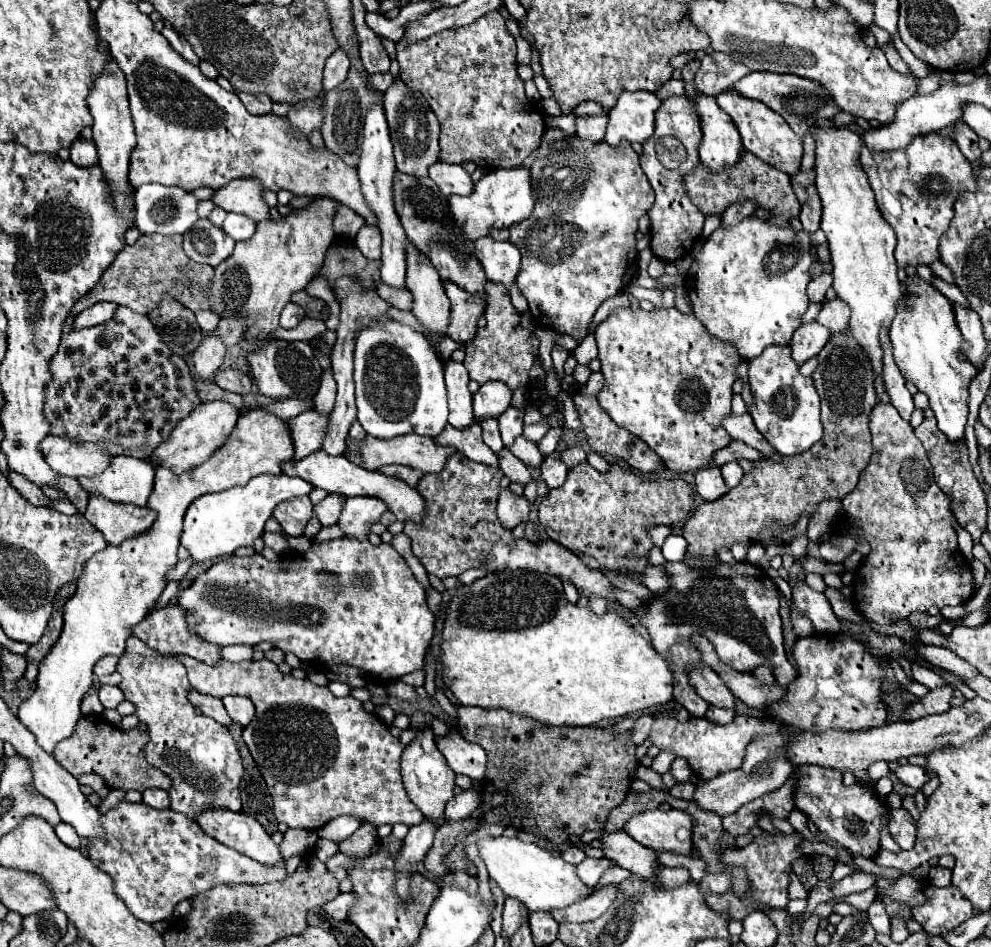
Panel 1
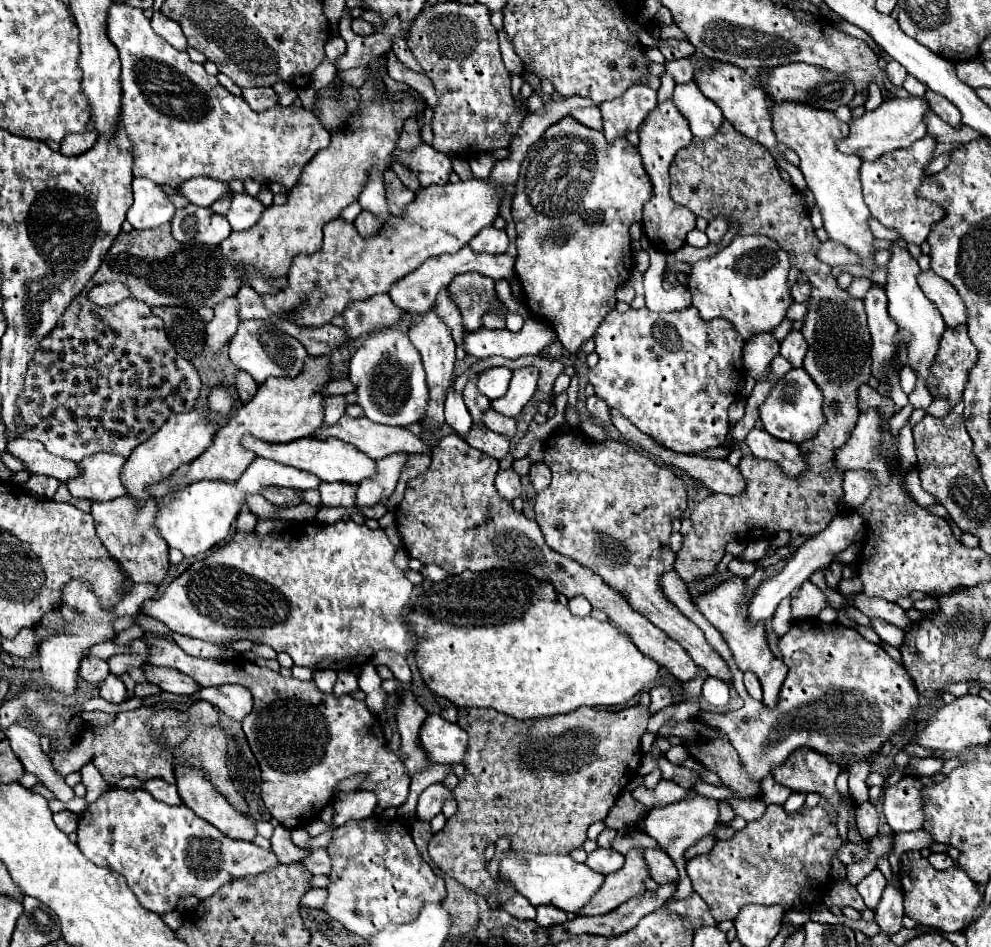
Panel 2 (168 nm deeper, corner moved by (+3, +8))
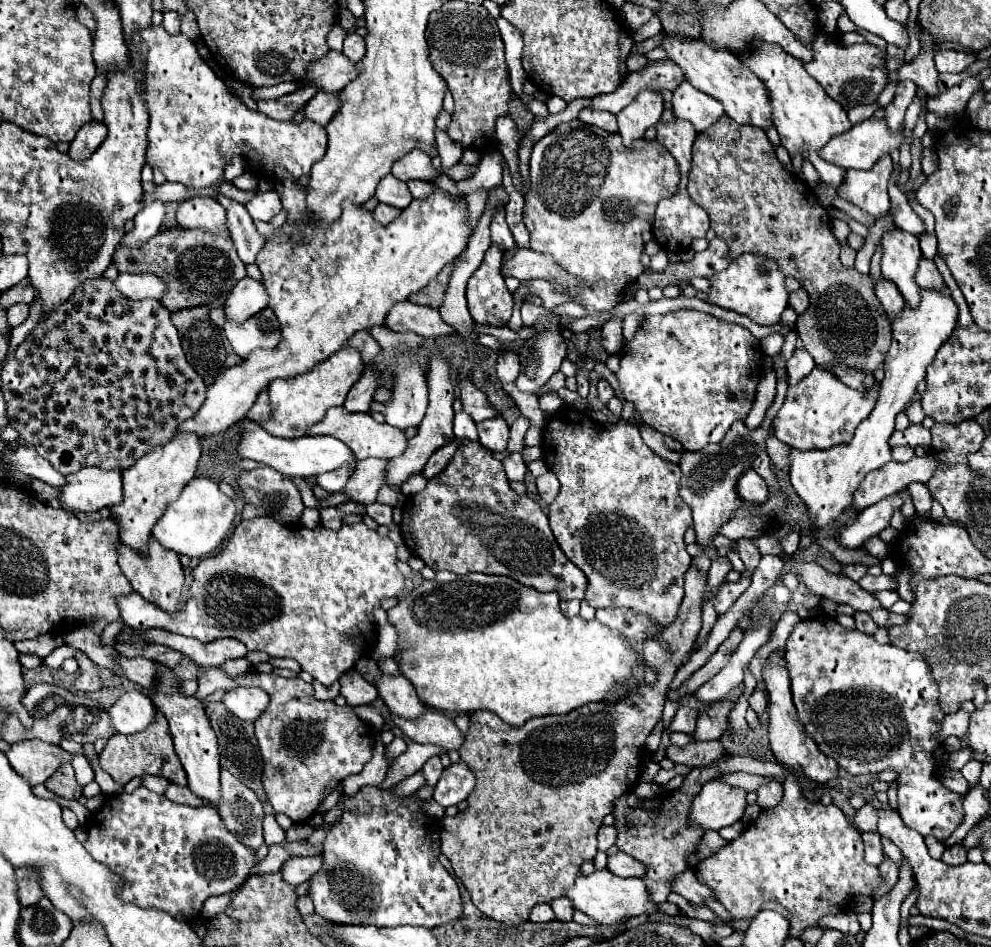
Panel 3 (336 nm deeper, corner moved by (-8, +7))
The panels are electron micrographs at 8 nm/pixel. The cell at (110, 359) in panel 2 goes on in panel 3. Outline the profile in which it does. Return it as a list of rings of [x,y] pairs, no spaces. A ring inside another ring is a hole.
[[[107,278],[85,280],[83,288],[79,288],[79,292],[75,292],[75,296],[71,296],[71,300],[67,300],[67,304],[63,304],[63,308],[59,308],[59,312],[51,312],[51,320],[47,320],[47,336],[43,340],[35,340],[35,344],[23,342],[17,348],[15,358],[3,366],[3,394],[7,400],[7,416],[9,416],[11,426],[21,434],[21,438],[27,444],[31,444],[39,452],[39,456],[47,458],[59,472],[65,472],[65,474],[77,472],[83,466],[125,470],[129,466],[133,466],[141,456],[151,452],[151,448],[165,444],[167,438],[171,438],[177,432],[181,422],[193,418],[199,412],[201,404],[205,402],[205,394],[207,394],[207,384],[195,372],[195,368],[187,362],[187,358],[181,350],[179,332],[171,324],[169,316],[171,316],[171,312],[167,308],[163,308],[159,304],[159,300],[149,298],[149,300],[131,302],[131,300],[119,296],[115,292],[113,282]]]

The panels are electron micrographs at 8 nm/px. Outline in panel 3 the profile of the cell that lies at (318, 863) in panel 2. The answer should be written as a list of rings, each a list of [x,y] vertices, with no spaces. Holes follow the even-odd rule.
[[[295,856],[283,864],[283,878],[289,884],[299,886],[301,882],[311,880],[321,868],[323,868],[323,856],[311,856],[311,858],[309,856],[305,856],[305,858]]]

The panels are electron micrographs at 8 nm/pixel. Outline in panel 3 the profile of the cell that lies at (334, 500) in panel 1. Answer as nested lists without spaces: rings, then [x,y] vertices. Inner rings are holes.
[[[379,458],[363,460],[357,464],[355,472],[347,480],[343,494],[349,496],[351,502],[371,504],[377,498],[377,490],[383,486],[383,466],[387,462]]]

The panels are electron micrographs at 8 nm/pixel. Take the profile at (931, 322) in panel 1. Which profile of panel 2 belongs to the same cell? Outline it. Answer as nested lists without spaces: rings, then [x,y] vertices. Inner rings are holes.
[[[892,245],[890,247],[890,261],[886,263],[886,269],[888,269],[888,277],[886,277],[884,291],[888,295],[888,313],[896,321],[898,327],[908,329],[912,333],[912,341],[908,345],[908,361],[910,361],[910,367],[918,369],[918,373],[924,377],[924,381],[930,379],[934,385],[938,385],[938,381],[930,373],[930,367],[934,363],[934,355],[938,351],[940,337],[946,331],[944,319],[942,319],[940,311],[932,305],[932,301],[926,299],[924,293],[920,291],[918,281],[916,281],[916,275],[920,273],[920,267],[918,267],[916,259],[908,253],[908,249],[898,247],[898,245]]]

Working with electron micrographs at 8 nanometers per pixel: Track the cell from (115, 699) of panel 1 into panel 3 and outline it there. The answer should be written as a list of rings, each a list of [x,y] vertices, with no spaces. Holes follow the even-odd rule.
[[[139,690],[125,692],[109,710],[111,726],[117,734],[133,734],[141,732],[153,720],[155,706],[151,698],[143,696]]]

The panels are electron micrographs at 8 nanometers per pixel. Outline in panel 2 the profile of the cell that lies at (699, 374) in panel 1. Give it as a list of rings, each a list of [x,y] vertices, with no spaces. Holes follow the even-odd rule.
[[[688,307],[684,311],[674,311],[674,313],[654,313],[644,309],[628,309],[626,313],[618,313],[616,309],[610,311],[604,321],[600,323],[596,335],[596,353],[600,355],[600,361],[596,367],[590,369],[590,383],[596,389],[596,395],[602,397],[608,407],[618,409],[628,421],[632,421],[642,433],[650,435],[652,439],[656,439],[658,443],[662,443],[664,447],[668,447],[670,451],[676,453],[698,453],[710,447],[720,447],[726,441],[728,435],[728,407],[730,403],[734,403],[738,399],[738,381],[744,377],[744,367],[742,367],[742,347],[744,347],[744,339],[740,339],[740,333],[732,327],[732,323],[728,323],[726,319],[712,319],[712,321],[704,321],[698,315],[696,307]]]

